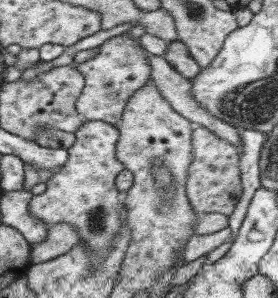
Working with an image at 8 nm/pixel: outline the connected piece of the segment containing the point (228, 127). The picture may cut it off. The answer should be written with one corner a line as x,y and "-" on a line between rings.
145,54
151,72
149,78
163,98
167,100
171,108
177,111
189,123
197,123
201,127
215,134
220,140
225,140
236,146
236,152
240,155
240,139
238,129
227,122
223,123
213,117
207,109
203,109
193,97
191,97
191,85
189,80
182,77
162,56

